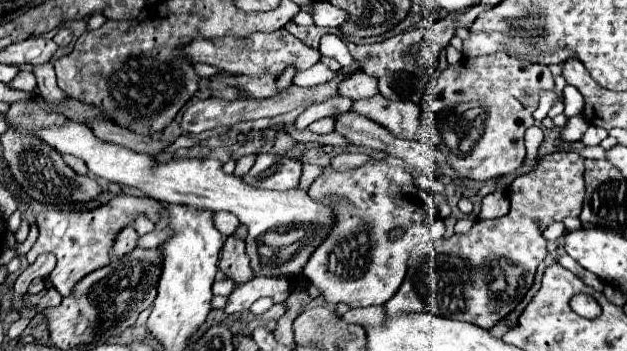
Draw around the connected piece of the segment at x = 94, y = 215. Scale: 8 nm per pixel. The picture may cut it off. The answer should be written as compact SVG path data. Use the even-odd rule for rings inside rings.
M118 195L114 197L108 205L102 205L87 211L75 211L76 209L69 207L60 207L59 205L48 206L36 217L36 225L38 225L38 241L34 243L34 247L26 253L28 263L34 263L38 255L42 253L54 253L58 263L54 267L54 271L50 273L50 279L54 283L54 287L60 291L62 297L66 297L72 287L76 285L78 279L82 279L84 275L88 275L94 269L100 269L104 265L110 263L108 251L112 247L112 241L116 237L116 233L130 225L138 215L148 215L154 223L160 217L160 203L156 203L154 199L142 199L142 197L130 197L130 195Z

